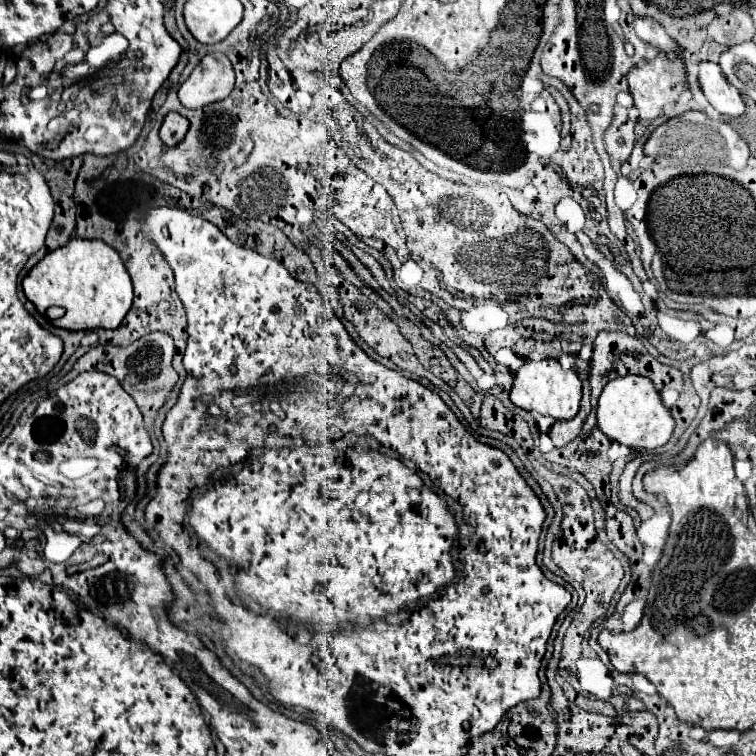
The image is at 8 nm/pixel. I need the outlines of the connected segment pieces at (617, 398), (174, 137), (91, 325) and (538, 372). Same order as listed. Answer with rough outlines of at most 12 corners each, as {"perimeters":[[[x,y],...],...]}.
{"perimeters":[[[611,379],[597,427],[629,449],[663,447],[675,427],[655,385]],[[169,113],[159,137],[173,147],[185,137],[189,121],[179,113]],[[71,239],[23,279],[55,327],[117,329],[133,303],[121,257]],[[557,359],[525,361],[513,405],[573,419],[581,381]]]}

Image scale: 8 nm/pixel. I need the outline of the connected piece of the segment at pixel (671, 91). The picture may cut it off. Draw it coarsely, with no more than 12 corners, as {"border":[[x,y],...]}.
{"border":[[663,55],[629,71],[639,121],[651,123],[685,91],[683,63]]}

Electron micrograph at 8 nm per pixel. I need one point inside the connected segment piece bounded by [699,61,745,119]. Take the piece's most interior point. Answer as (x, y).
(720, 93)

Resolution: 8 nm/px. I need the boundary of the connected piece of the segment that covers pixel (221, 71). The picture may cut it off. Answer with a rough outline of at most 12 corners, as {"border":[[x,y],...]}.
{"border":[[209,53],[181,85],[187,109],[223,101],[235,73],[223,53]]}

